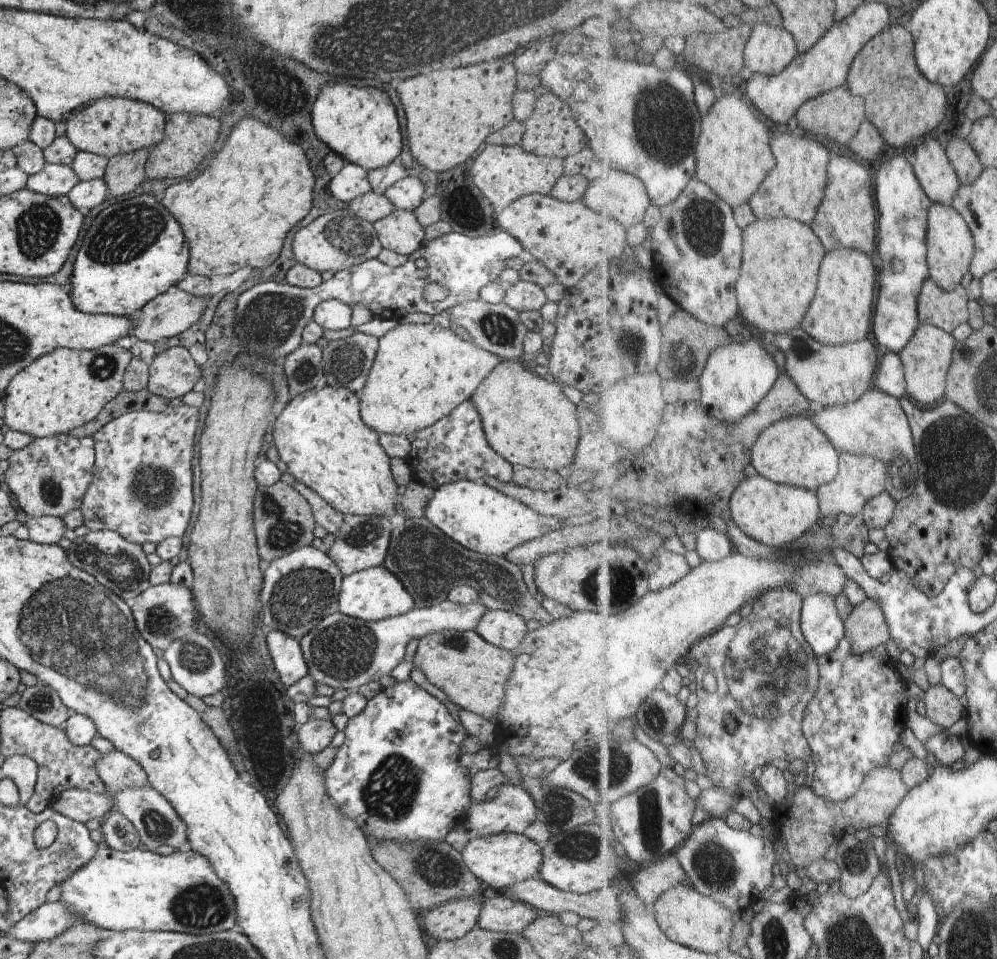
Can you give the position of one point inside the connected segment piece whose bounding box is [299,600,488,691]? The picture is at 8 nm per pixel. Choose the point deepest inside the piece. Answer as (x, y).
(343, 652)

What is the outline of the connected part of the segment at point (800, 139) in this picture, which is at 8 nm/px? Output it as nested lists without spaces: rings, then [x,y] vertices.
[[[776,133],[774,152],[778,156],[776,170],[764,181],[758,194],[752,198],[752,206],[760,218],[782,218],[792,216],[810,223],[816,222],[822,204],[824,204],[830,184],[830,163],[834,153],[822,142],[810,140],[809,136]]]

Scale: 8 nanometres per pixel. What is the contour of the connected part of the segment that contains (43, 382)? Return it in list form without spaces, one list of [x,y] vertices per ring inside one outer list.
[[[115,344],[90,351],[60,348],[43,354],[8,383],[2,396],[4,429],[50,438],[88,424],[123,391],[123,376],[131,357],[128,349]]]

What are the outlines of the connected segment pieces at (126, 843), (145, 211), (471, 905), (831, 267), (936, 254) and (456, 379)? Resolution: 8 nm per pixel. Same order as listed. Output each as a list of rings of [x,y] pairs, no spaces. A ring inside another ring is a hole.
[[[111,811],[100,826],[102,840],[117,851],[134,850],[141,845],[136,827],[122,812]]]
[[[142,194],[104,208],[92,222],[80,246],[67,287],[74,308],[90,314],[129,317],[147,302],[176,285],[187,273],[190,251],[186,237],[174,216],[159,198]]]
[[[468,897],[446,901],[422,916],[429,942],[454,942],[477,925],[483,899]]]
[[[854,247],[839,248],[826,256],[821,272],[818,296],[803,322],[803,327],[814,338],[827,345],[843,345],[868,339],[875,324],[876,294],[880,294],[876,278],[876,259]]]
[[[935,202],[930,217],[930,264],[934,280],[948,291],[956,290],[971,272],[977,252],[976,234],[964,214],[954,205]]]
[[[399,323],[379,338],[378,350],[359,398],[360,416],[364,424],[382,433],[408,436],[432,426],[450,414],[461,402],[470,399],[476,387],[499,363],[500,358],[465,340],[450,328],[429,323]]]

